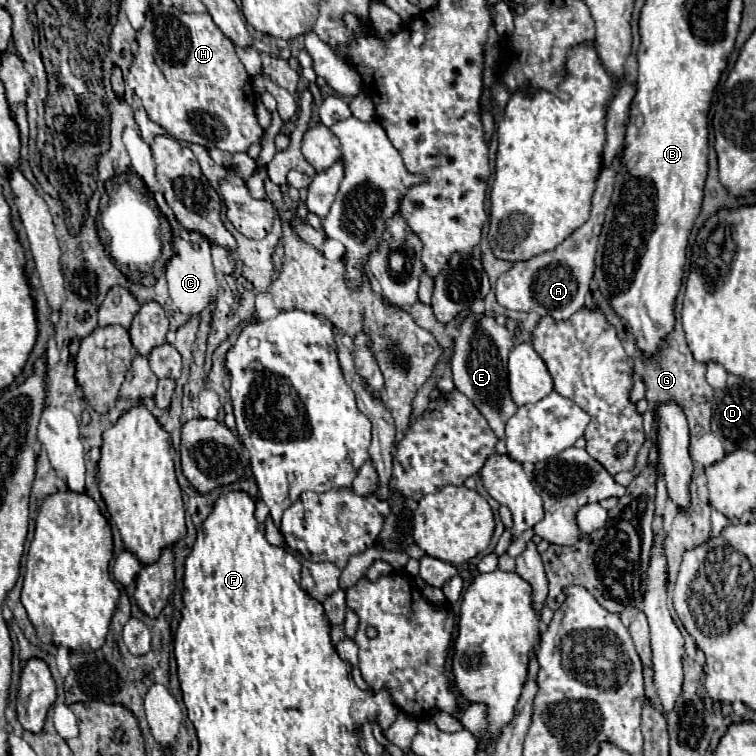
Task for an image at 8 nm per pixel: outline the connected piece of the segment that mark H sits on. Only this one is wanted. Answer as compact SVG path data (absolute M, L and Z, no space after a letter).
M152 6L146 14L144 28L136 34L138 54L130 66L130 72L136 80L136 96L140 98L148 118L162 126L172 138L180 142L200 144L204 148L220 148L230 154L246 152L252 144L260 142L264 130L254 114L254 86L244 64L236 56L236 48L218 26L212 22L212 16L206 14L182 14L174 6Z

